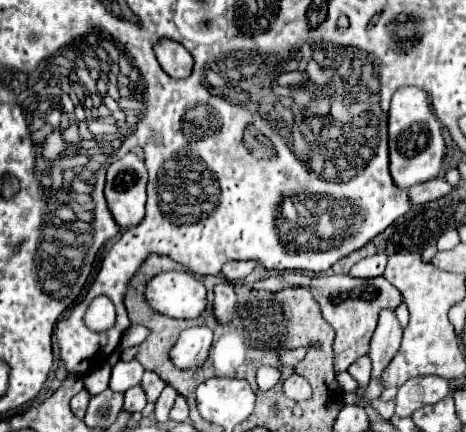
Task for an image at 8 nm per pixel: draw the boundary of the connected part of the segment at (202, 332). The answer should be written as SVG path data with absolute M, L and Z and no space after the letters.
M191 327L185 329L171 349L171 361L179 369L197 369L209 355L213 341L213 331L209 327Z

